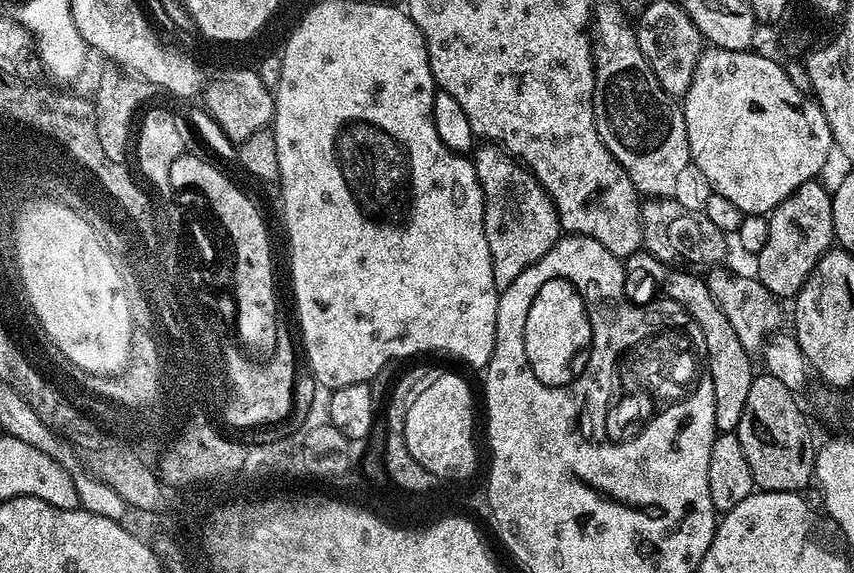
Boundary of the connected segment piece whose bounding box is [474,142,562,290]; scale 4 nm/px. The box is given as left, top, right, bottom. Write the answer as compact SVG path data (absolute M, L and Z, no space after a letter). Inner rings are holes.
M484 142L475 149L474 163L478 182L484 191L484 225L486 246L490 246L490 258L494 266L494 282L497 289L509 288L530 266L534 266L560 239L562 229L558 210L550 194L538 182L538 178L524 167L515 156L498 144Z

